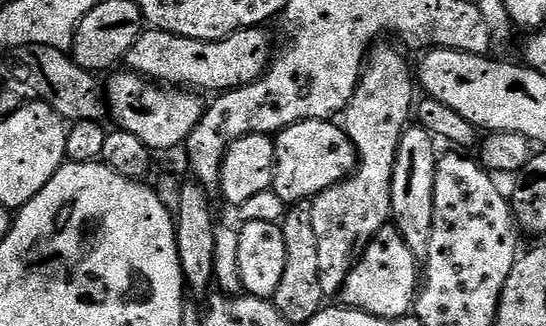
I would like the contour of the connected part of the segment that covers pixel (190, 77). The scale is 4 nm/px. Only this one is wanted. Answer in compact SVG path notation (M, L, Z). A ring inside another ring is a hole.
M262 26L247 27L224 39L206 43L200 39L181 39L168 31L144 30L143 35L129 49L125 63L130 70L152 83L172 89L194 89L196 92L222 93L233 91L257 81L273 58L273 43Z

